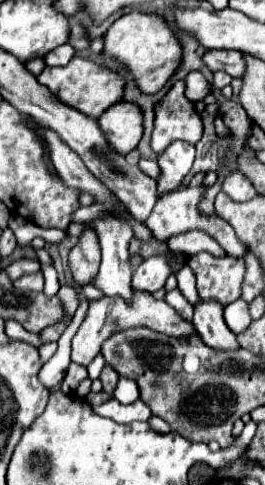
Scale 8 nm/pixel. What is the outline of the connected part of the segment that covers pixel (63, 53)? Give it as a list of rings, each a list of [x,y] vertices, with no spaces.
[[[64,44],[64,46],[58,46],[56,50],[52,50],[50,54],[46,54],[44,60],[48,66],[64,66],[72,56],[74,56],[74,48],[70,44]]]

